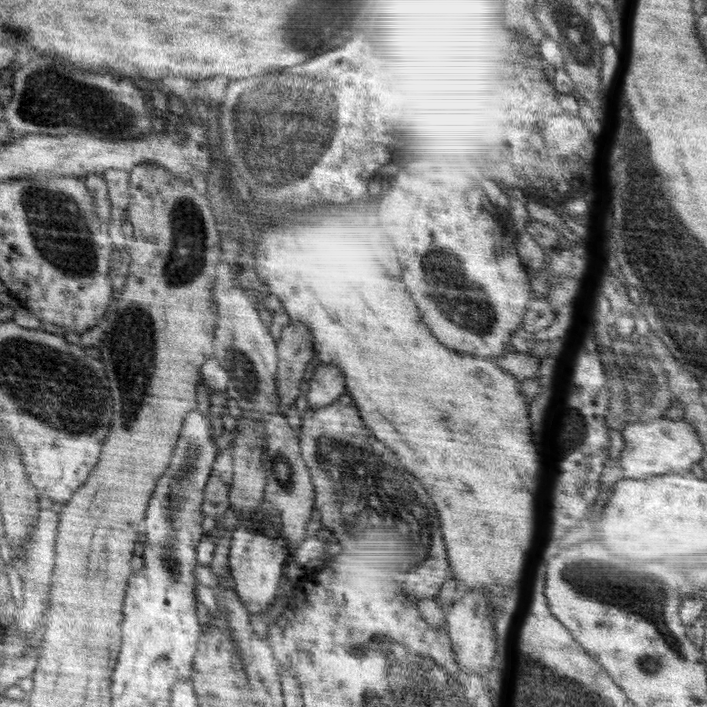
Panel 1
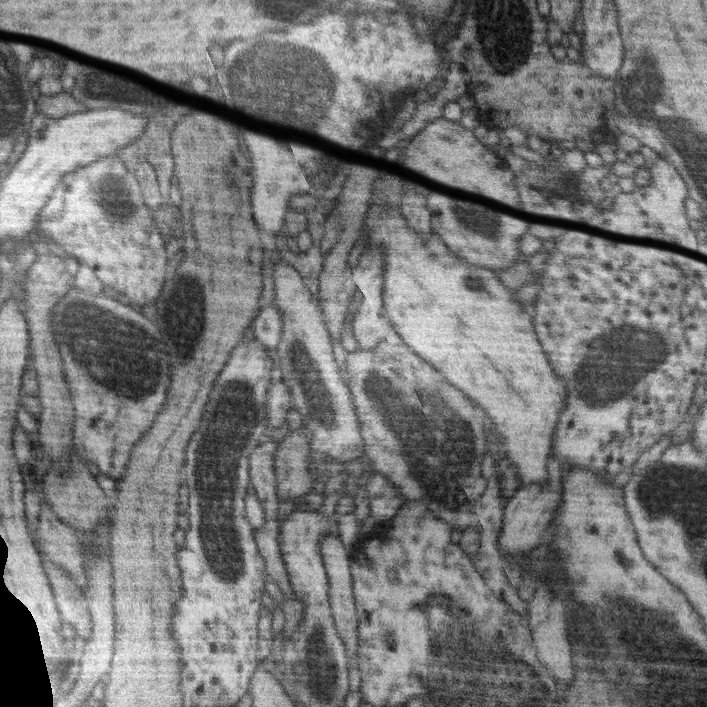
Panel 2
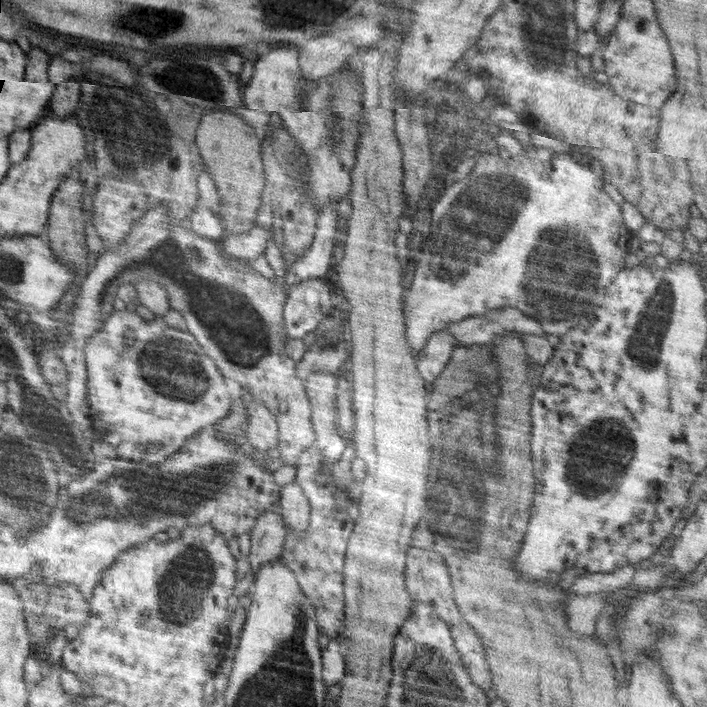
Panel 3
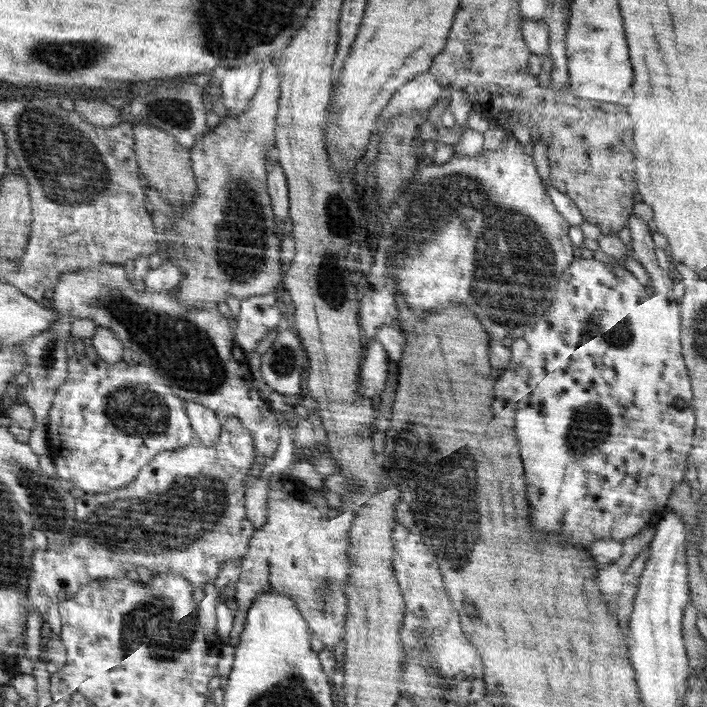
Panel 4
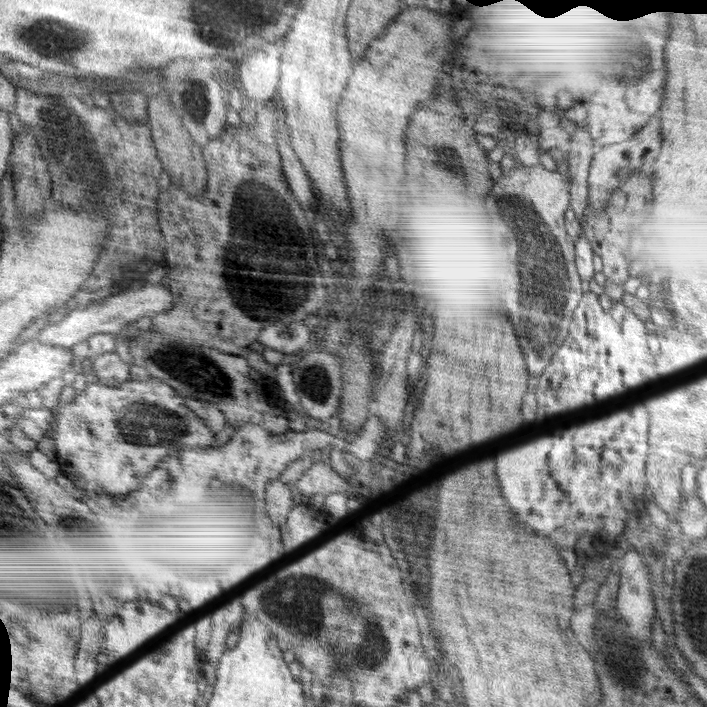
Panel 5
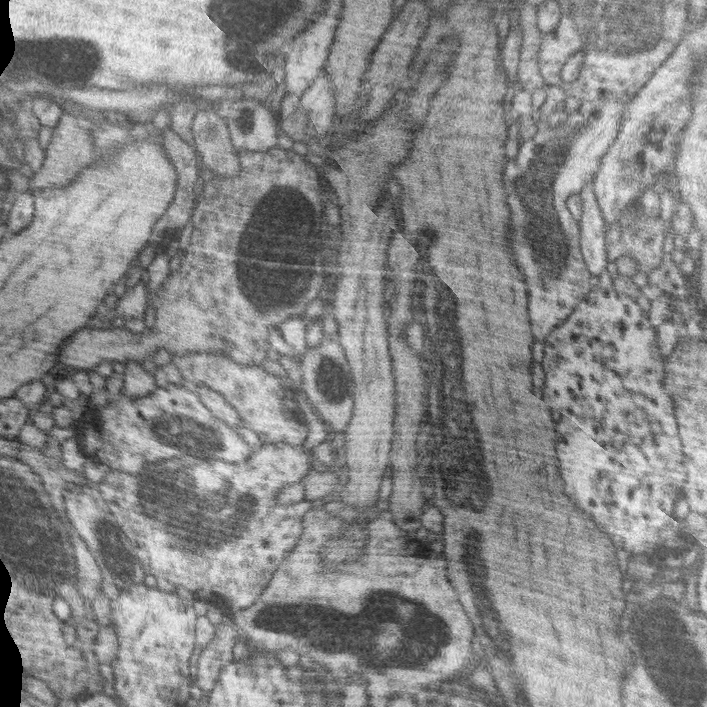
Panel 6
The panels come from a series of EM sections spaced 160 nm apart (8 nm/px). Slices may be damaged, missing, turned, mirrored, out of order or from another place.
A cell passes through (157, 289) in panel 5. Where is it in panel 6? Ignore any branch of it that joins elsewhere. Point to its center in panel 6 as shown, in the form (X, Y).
(134, 304)

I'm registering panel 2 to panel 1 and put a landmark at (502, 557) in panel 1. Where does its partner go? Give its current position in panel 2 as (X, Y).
(539, 468)

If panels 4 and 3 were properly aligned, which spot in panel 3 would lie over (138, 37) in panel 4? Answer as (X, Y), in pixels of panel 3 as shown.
(181, 2)

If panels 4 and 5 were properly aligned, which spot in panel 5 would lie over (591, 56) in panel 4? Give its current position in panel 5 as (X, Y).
(620, 104)

